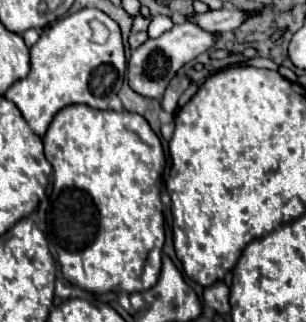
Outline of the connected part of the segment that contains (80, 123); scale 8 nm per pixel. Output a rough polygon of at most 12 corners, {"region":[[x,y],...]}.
{"region":[[62,108],[50,232],[88,292],[156,284],[164,152],[134,112]]}

